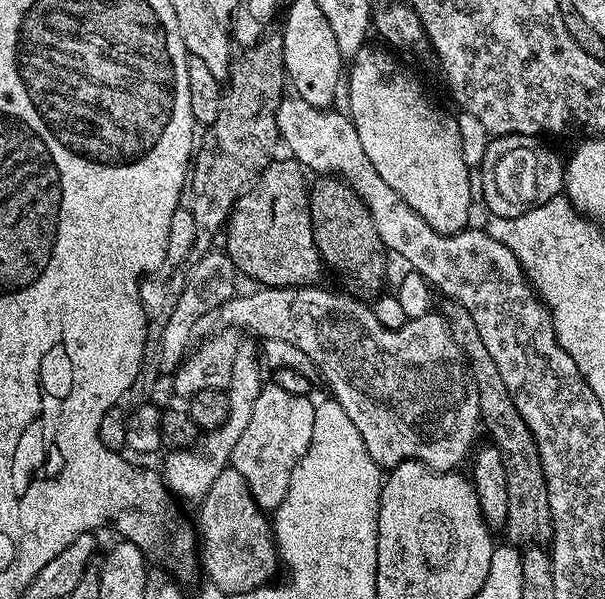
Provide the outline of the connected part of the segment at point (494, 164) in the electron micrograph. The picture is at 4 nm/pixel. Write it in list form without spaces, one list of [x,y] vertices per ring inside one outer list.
[[[496,135],[485,149],[483,199],[492,216],[512,219],[556,198],[565,187],[565,163],[533,135]]]

